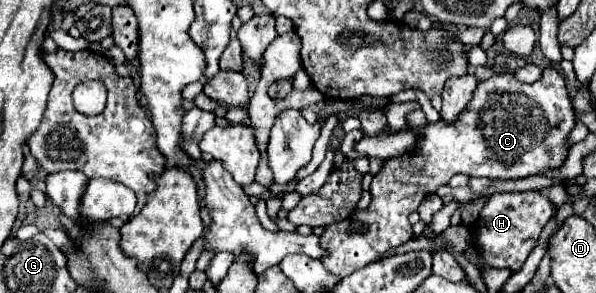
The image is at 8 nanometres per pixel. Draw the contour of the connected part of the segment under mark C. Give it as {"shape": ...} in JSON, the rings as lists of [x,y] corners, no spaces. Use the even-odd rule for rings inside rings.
{"shape":[[[547,67],[539,81],[535,83],[521,83],[511,73],[493,75],[485,81],[481,81],[473,93],[473,99],[469,105],[457,115],[457,121],[435,121],[427,123],[423,127],[413,129],[415,133],[415,147],[399,157],[391,157],[383,161],[381,171],[371,181],[371,203],[367,209],[353,209],[353,213],[345,221],[337,221],[329,227],[325,227],[321,239],[321,249],[325,249],[325,257],[319,261],[323,267],[335,275],[335,277],[347,277],[349,273],[383,259],[389,251],[395,247],[407,243],[413,239],[413,227],[409,223],[409,213],[417,211],[419,203],[437,191],[437,187],[447,185],[449,179],[457,173],[469,175],[469,177],[491,177],[491,179],[523,179],[529,175],[537,175],[545,169],[555,169],[565,163],[567,149],[565,141],[569,131],[575,125],[575,113],[571,107],[571,99],[567,93],[565,77],[553,69]],[[353,223],[361,223],[361,233],[353,233]]]}

